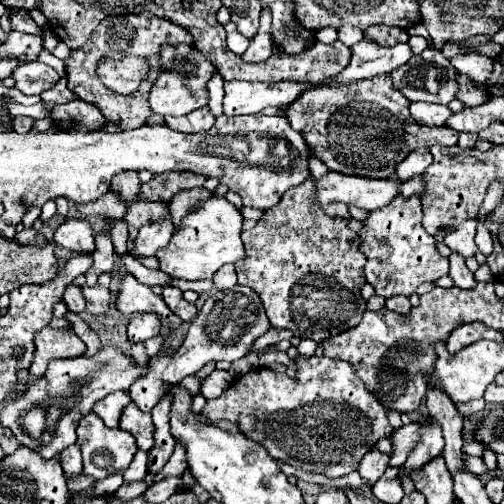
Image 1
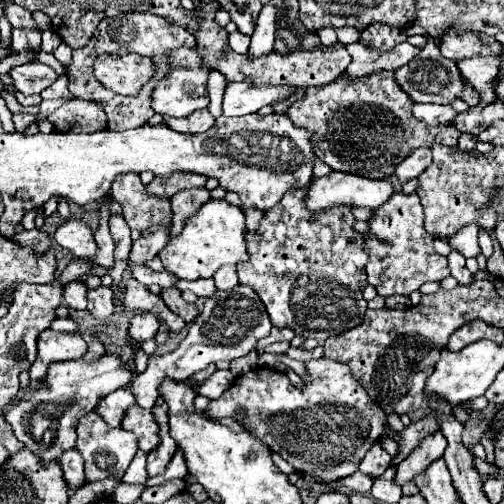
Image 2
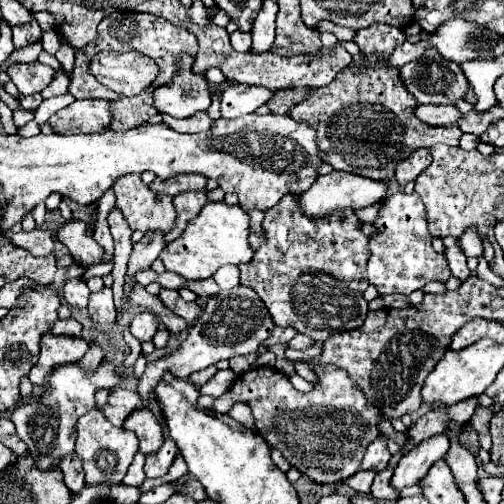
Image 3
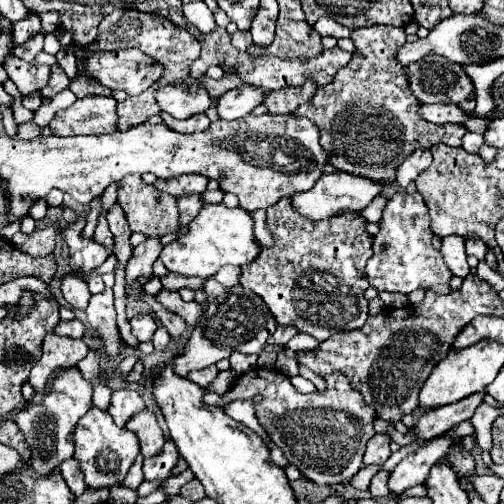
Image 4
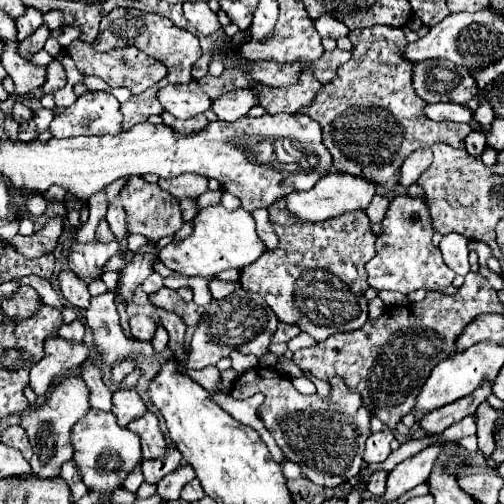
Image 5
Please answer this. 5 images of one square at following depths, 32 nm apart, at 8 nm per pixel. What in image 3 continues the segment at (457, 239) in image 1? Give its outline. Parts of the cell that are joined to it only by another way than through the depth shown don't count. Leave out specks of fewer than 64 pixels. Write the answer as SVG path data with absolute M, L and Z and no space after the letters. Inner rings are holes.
M466 228L466 232L458 238L460 242L460 248L464 250L466 256L482 256L482 242L480 242L480 236L476 232L476 228Z

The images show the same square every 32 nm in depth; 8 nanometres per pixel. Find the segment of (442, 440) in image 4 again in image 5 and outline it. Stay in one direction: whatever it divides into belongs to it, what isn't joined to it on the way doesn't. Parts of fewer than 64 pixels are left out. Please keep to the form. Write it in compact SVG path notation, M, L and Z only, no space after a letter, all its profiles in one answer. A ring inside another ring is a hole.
M436 442L424 450L420 450L418 454L414 454L412 458L406 458L404 462L400 462L390 474L388 474L388 482L386 482L386 494L384 498L388 502L398 500L406 490L422 484L428 480L430 470L434 466L434 462L438 460L438 456L442 454L446 442Z

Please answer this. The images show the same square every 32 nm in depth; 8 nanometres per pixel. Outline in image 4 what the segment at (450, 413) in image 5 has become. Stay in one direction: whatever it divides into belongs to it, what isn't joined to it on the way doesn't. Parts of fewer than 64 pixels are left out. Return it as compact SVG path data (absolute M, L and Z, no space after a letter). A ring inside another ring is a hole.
M478 392L476 396L470 396L468 400L460 400L456 404L428 410L412 428L412 434L416 436L416 440L432 440L436 436L446 434L446 430L454 428L456 424L468 420L474 414L474 410L482 404L484 394L486 392Z

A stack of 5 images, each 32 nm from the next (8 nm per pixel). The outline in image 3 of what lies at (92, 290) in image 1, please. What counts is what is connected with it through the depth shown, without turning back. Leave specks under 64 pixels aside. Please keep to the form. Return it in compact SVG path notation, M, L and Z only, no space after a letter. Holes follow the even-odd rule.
M102 288L100 292L90 294L88 312L94 322L100 322L104 328L110 328L116 318L116 308L112 302L112 288Z

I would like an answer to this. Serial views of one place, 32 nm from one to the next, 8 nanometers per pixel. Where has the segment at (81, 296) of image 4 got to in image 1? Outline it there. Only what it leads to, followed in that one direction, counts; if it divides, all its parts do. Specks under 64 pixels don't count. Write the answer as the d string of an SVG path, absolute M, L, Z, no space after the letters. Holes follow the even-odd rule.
M70 284L70 286L64 290L62 300L64 300L66 308L68 308L70 312L74 312L74 314L80 314L80 312L86 310L86 304L84 304L84 298L80 298L80 288L78 288L78 286L72 286L72 284Z

